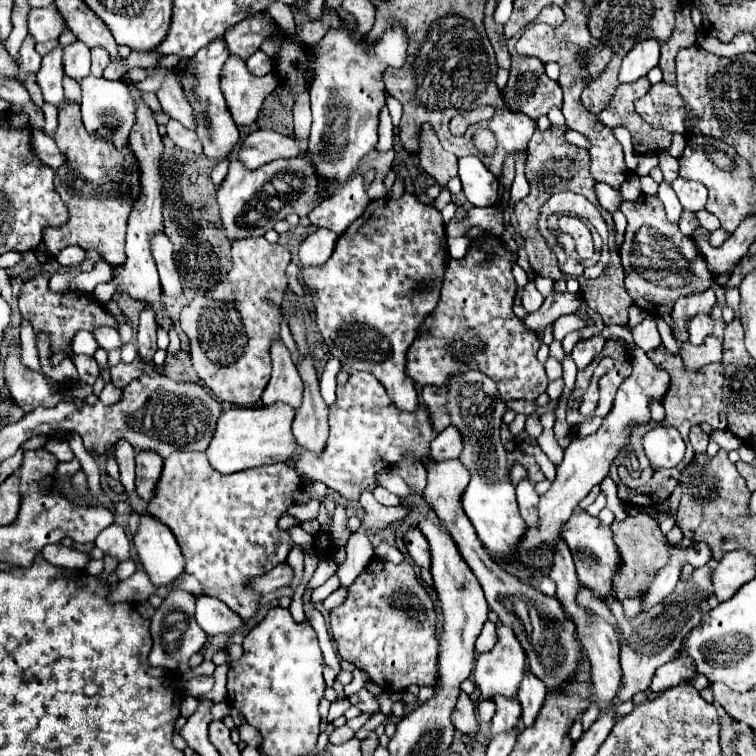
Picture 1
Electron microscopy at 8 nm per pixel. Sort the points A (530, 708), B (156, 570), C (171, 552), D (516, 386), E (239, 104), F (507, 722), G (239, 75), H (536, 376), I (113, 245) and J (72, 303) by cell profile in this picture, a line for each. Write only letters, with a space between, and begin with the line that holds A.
A
B C
D H
E G
F
I
J

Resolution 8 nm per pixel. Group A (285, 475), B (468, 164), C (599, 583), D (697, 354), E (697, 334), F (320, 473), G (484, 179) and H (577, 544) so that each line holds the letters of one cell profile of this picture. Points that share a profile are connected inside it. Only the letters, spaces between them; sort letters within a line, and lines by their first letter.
A
B G
C H
D
E
F

